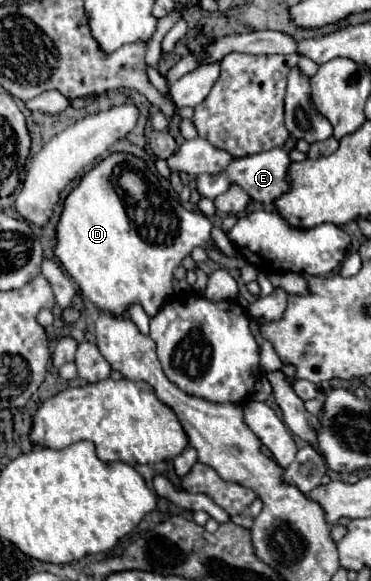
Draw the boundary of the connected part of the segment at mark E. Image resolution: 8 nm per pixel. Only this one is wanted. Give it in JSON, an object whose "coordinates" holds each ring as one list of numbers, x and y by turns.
{"coordinates":[[272,148,268,152,260,152,260,154,254,154,254,156,236,158,224,172,198,174,196,176,196,186,198,186,198,192,202,196,216,198,218,194,224,194,232,184,238,184,254,202,272,204,274,200,278,200,282,194,286,194,290,190,290,182,288,182,290,164,292,164,292,160,290,160,290,156,284,148]]}

